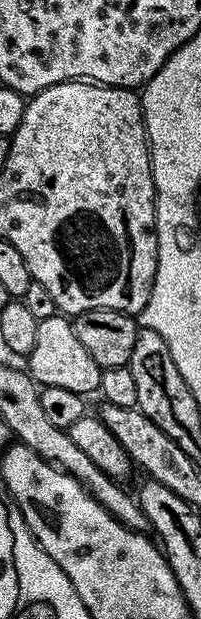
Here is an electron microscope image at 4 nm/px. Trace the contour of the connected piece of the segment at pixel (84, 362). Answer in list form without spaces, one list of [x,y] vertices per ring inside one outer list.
[[[59,312],[37,324],[37,341],[33,344],[33,352],[26,355],[26,371],[40,387],[69,388],[69,392],[84,396],[94,395],[98,391],[103,375],[97,360],[93,360],[85,344],[77,340],[72,319]]]

